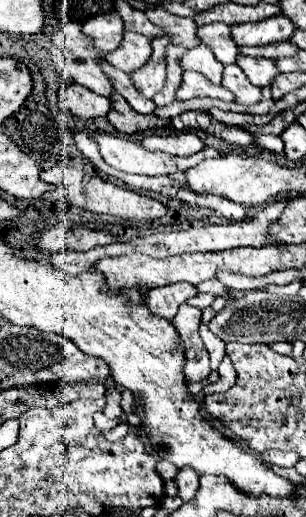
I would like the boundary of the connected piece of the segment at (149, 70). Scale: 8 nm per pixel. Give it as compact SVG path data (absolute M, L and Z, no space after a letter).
M167 36L155 38L153 54L151 54L149 62L139 72L131 72L131 80L135 82L137 90L147 98L153 98L157 92L163 90L165 76L167 76L167 66L165 66L167 44L171 44L171 40L167 40Z

